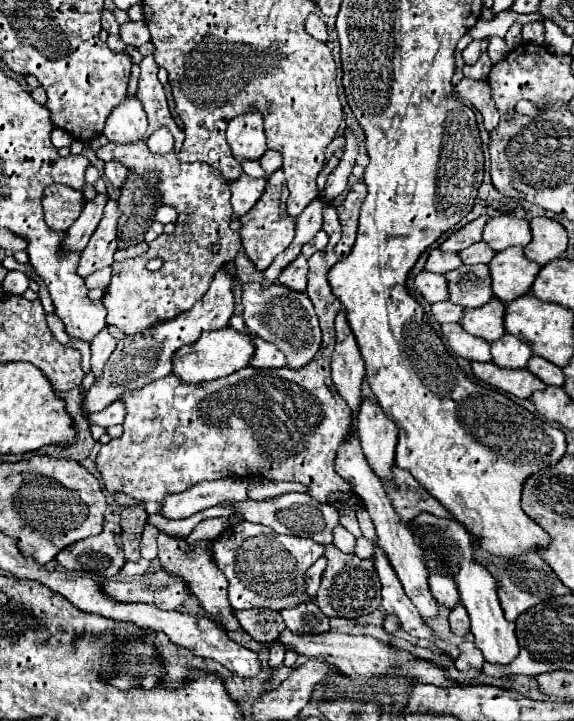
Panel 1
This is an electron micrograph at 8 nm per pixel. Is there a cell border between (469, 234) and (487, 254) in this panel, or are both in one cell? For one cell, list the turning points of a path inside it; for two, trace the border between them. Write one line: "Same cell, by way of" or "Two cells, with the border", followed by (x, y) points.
Two cells, with the border (460, 254), (464, 249), (470, 247), (470, 245), (474, 245), (474, 243), (479, 243), (483, 240)

